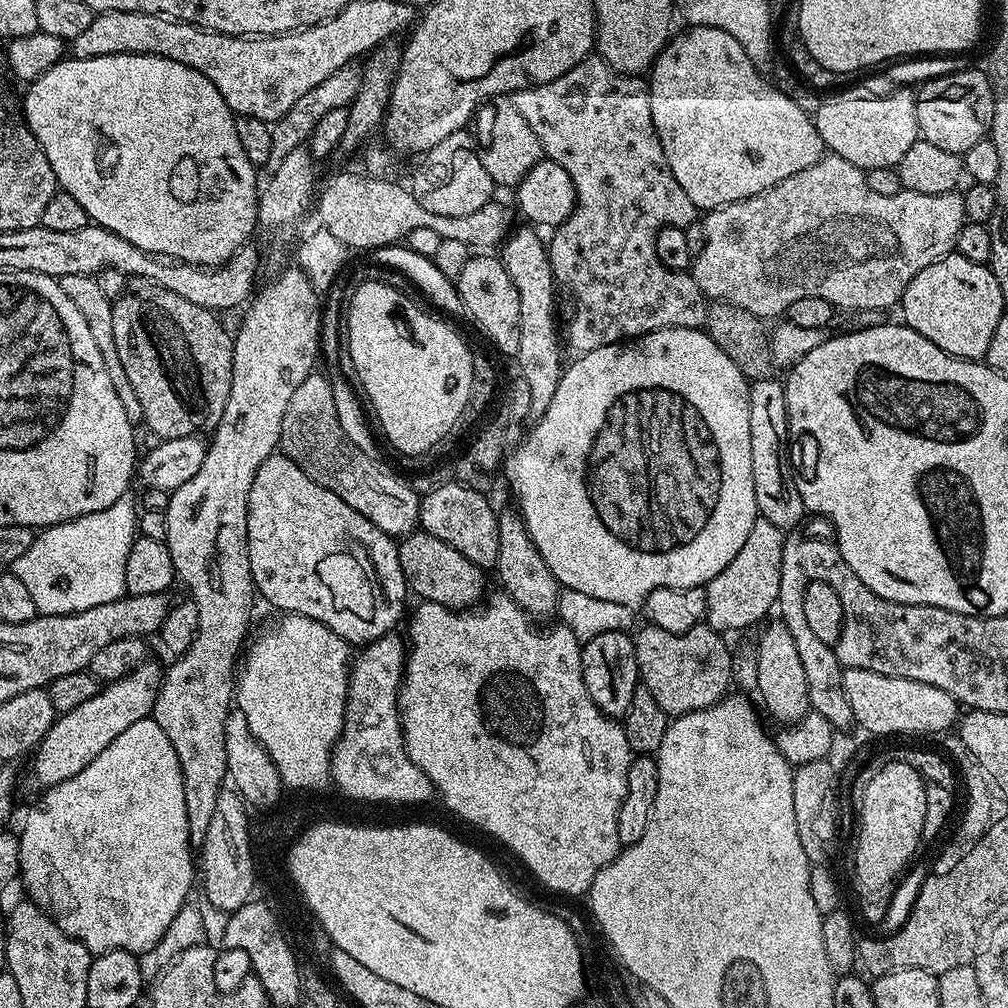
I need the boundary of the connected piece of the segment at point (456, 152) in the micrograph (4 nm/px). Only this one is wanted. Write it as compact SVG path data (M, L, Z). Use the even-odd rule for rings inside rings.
M465 130L450 134L450 138L442 138L438 146L423 153L421 160L424 161L417 166L410 183L410 190L414 198L418 198L418 206L422 206L422 210L430 210L430 214L461 216L493 203L494 185L490 174L486 174L483 155L470 133Z

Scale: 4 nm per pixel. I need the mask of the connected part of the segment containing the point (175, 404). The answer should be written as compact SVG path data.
M133 276L127 281L126 288L130 294L112 301L114 346L118 350L118 362L122 362L126 378L130 378L130 386L134 386L134 394L138 394L143 423L148 424L149 430L160 440L195 436L198 429L204 427L215 429L230 398L233 333L224 329L220 321L223 319L211 308L194 306L194 302L178 298L178 294L158 286L152 280Z

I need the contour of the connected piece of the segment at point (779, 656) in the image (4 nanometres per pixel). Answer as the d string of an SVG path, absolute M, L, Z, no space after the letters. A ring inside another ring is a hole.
M776 618L773 624L763 625L760 645L756 648L756 688L760 691L759 703L764 703L763 711L777 720L777 725L797 724L811 709L810 690L806 690L806 673L802 671L802 661L794 647L794 638L786 630L784 621Z

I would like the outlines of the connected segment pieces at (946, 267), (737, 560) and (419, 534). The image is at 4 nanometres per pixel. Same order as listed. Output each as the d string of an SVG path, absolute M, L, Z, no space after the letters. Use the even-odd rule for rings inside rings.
M955 254L926 266L922 274L914 274L902 297L903 308L903 323L943 352L959 356L961 360L984 357L994 329L1006 314L1002 290L998 290L998 278L994 278L991 267Z
M758 518L754 526L750 526L750 534L742 550L734 554L734 562L730 562L730 566L726 566L726 570L722 570L722 574L718 574L704 588L708 603L706 623L709 628L721 634L740 632L751 624L759 625L765 619L763 616L776 608L778 582L784 580L782 550L785 535L785 529L763 518Z
M417 530L411 536L403 537L398 544L398 562L409 589L415 595L417 592L421 601L429 600L453 610L464 610L485 595L485 569L470 562L470 558L458 554L454 546L446 546L446 542L434 538L429 532Z

